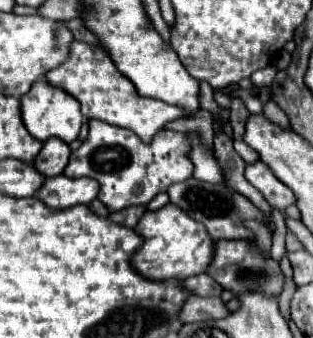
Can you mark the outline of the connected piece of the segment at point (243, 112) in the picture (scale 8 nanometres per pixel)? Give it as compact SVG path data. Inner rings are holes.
M231 99L231 127L233 127L233 139L243 139L243 131L245 131L245 121L249 117L247 107L243 105L241 99Z

